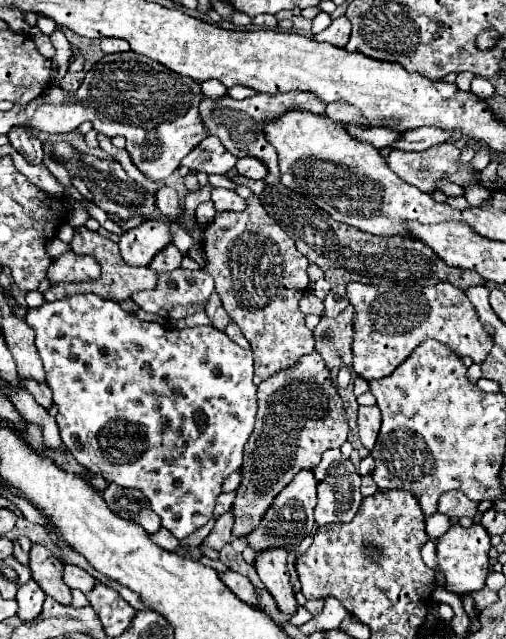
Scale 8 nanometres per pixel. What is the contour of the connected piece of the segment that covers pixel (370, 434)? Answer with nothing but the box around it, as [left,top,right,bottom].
[357,406,381,450]

